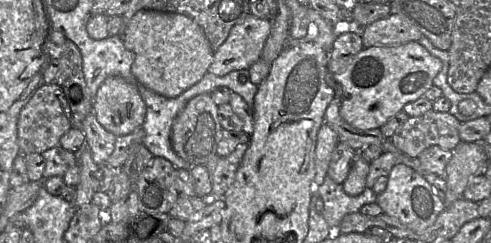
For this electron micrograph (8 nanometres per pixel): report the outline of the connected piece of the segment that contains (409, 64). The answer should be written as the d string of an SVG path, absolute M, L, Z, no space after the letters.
M417 41L363 48L344 69L334 74L342 89L340 116L361 131L380 129L407 103L424 96L441 68L441 60Z

